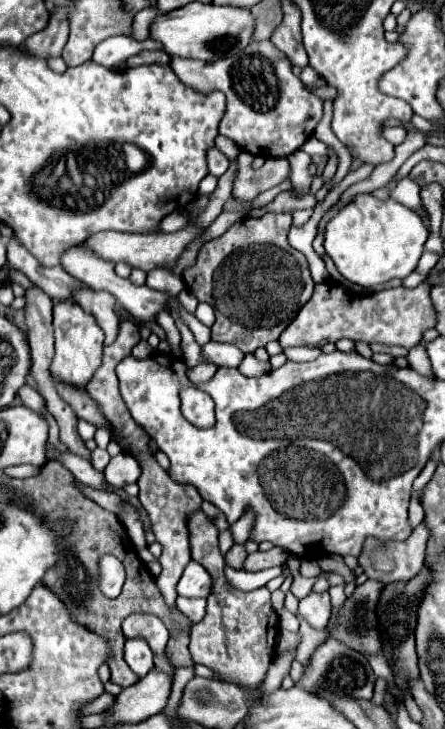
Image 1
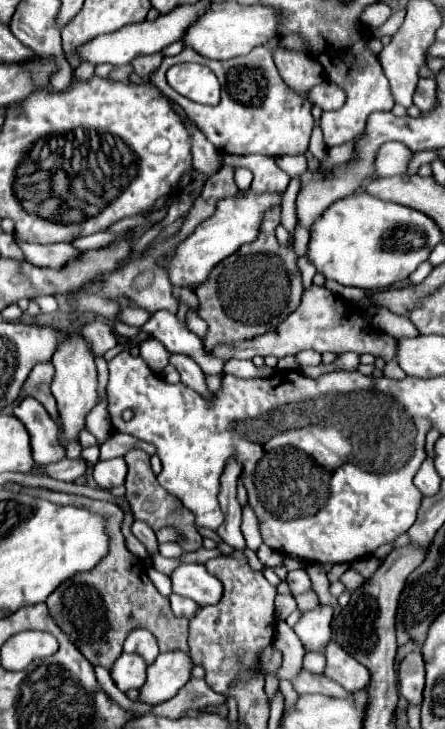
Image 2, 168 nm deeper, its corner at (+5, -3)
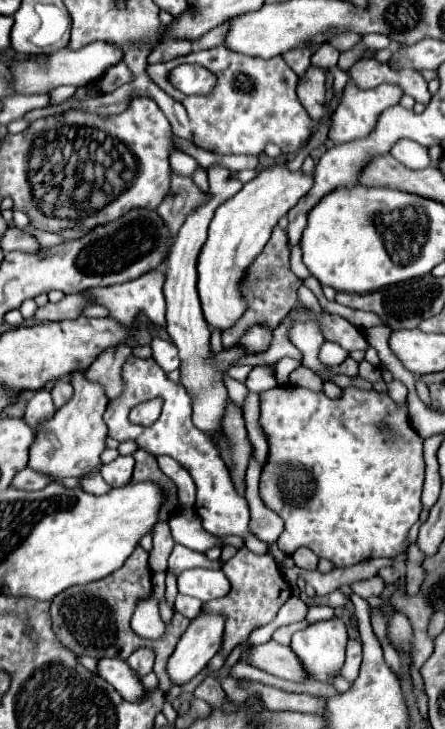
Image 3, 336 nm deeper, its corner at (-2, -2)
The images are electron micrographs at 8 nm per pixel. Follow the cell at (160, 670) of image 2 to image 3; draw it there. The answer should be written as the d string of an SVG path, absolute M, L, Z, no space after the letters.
M205 613L191 621L167 665L175 685L191 681L213 659L223 643L223 627L225 615L219 613Z

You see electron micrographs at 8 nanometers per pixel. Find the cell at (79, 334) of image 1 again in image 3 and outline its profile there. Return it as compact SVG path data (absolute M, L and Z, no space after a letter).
M83 371L73 373L71 381L75 395L61 409L43 421L35 433L35 441L29 449L29 469L49 475L55 481L65 477L85 477L101 465L101 453L105 451L107 427L103 423L103 413L107 407L105 393L95 383L89 383Z

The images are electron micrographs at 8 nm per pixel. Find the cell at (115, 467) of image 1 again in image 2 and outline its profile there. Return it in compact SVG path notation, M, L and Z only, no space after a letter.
M112 458L112 460L104 460L98 462L94 466L94 480L100 488L114 488L124 484L126 478L126 460L124 458Z

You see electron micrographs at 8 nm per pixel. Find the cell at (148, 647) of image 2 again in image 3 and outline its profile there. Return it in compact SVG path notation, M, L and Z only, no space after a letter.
M139 649L139 651L135 651L129 659L127 659L127 663L131 665L131 669L137 673L137 675L147 675L147 673L151 673L153 671L153 659L155 659L155 655L153 655L153 651L151 649Z

